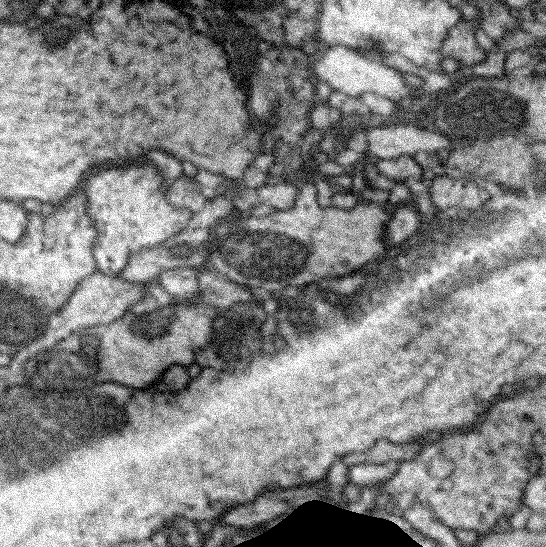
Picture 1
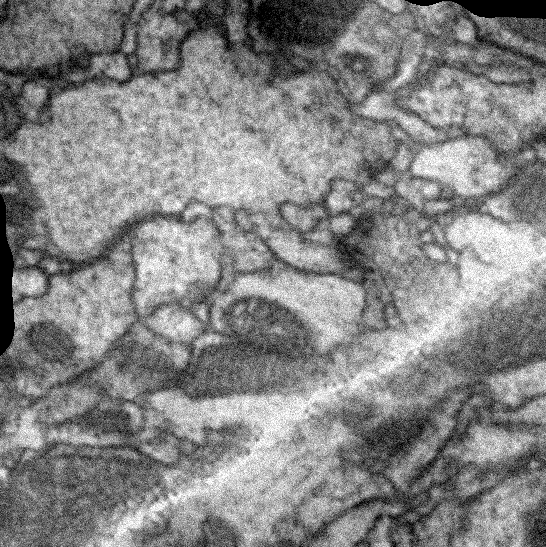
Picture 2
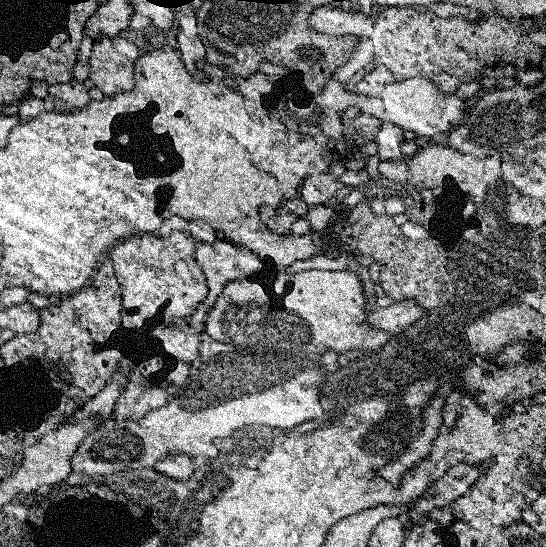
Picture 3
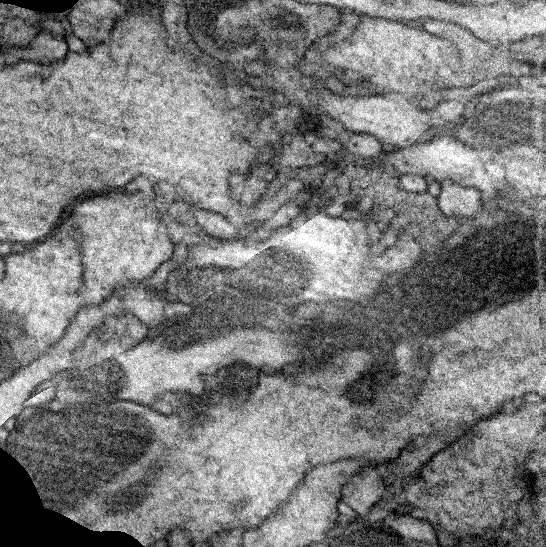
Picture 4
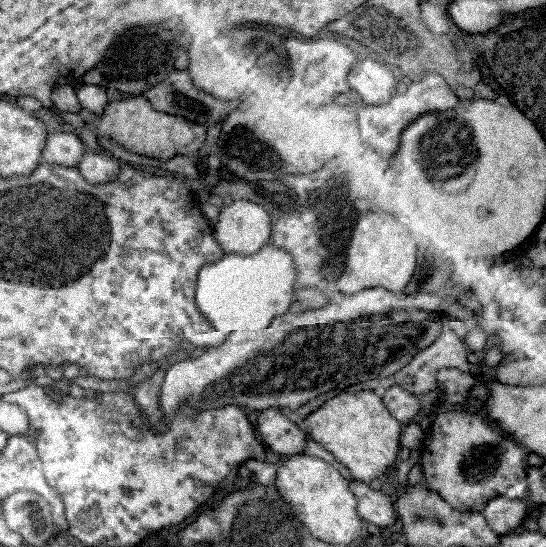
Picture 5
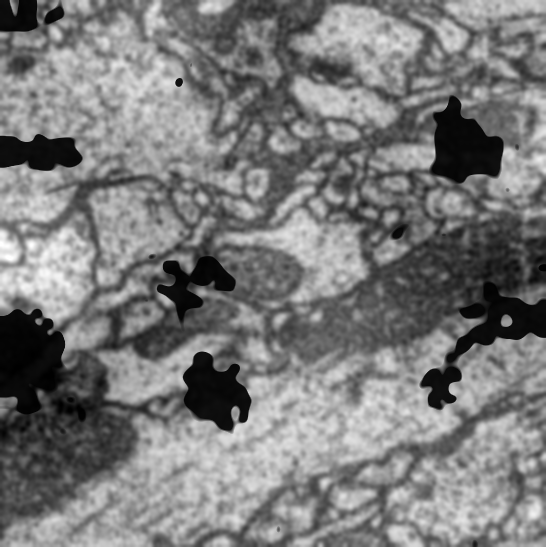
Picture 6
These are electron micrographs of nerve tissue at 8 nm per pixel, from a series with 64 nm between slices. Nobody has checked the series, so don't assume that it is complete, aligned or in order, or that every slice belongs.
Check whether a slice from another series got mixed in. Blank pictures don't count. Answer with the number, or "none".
5

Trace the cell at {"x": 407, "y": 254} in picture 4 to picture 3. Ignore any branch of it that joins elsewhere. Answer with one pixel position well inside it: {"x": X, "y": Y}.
{"x": 394, "y": 319}

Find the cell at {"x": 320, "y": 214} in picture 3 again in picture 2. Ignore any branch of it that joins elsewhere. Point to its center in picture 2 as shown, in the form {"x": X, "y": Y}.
{"x": 342, "y": 225}

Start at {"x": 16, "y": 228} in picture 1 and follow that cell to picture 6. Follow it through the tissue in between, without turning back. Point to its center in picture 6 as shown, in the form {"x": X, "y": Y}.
{"x": 0, "y": 243}

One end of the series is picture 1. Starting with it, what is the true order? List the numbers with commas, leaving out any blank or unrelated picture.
1, 6, 4, 3, 2

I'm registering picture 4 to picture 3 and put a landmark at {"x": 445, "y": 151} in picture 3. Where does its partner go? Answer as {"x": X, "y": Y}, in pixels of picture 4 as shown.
{"x": 456, "y": 144}

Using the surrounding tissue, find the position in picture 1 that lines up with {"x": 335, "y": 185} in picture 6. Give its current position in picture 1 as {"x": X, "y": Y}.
{"x": 340, "y": 170}

